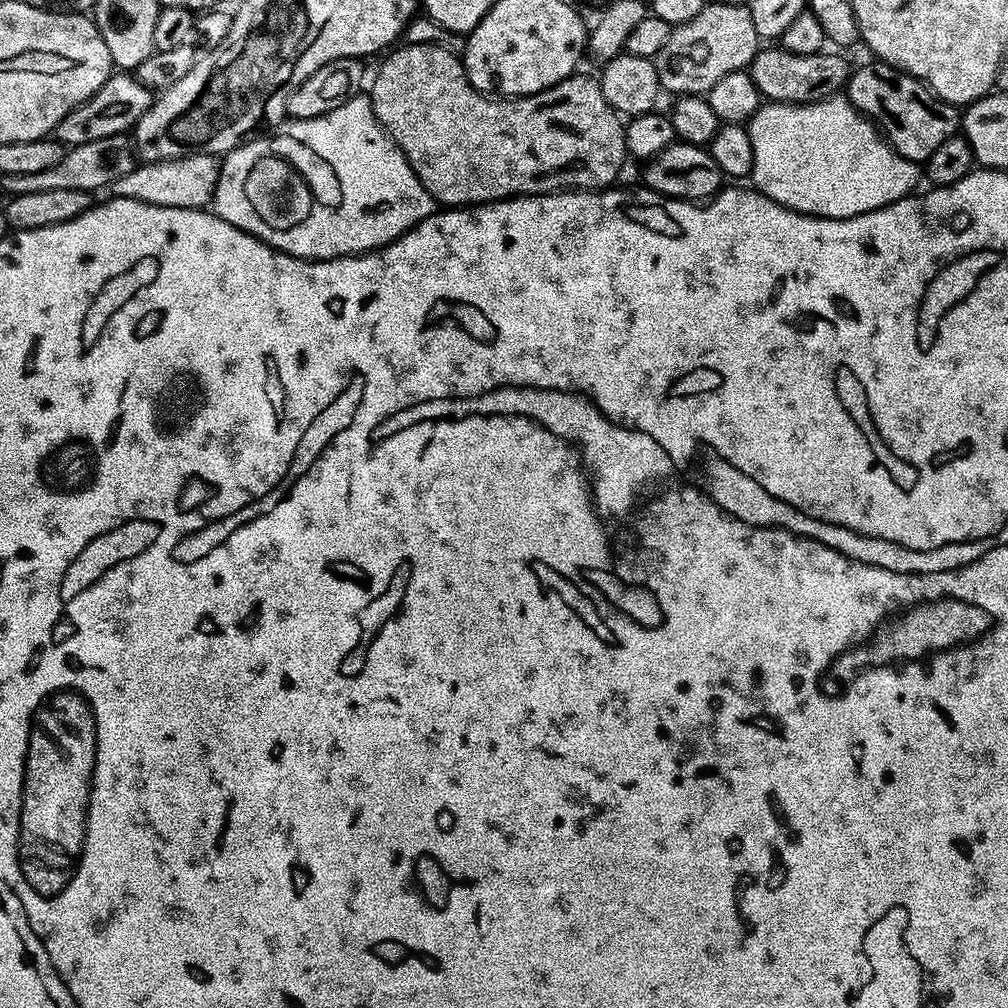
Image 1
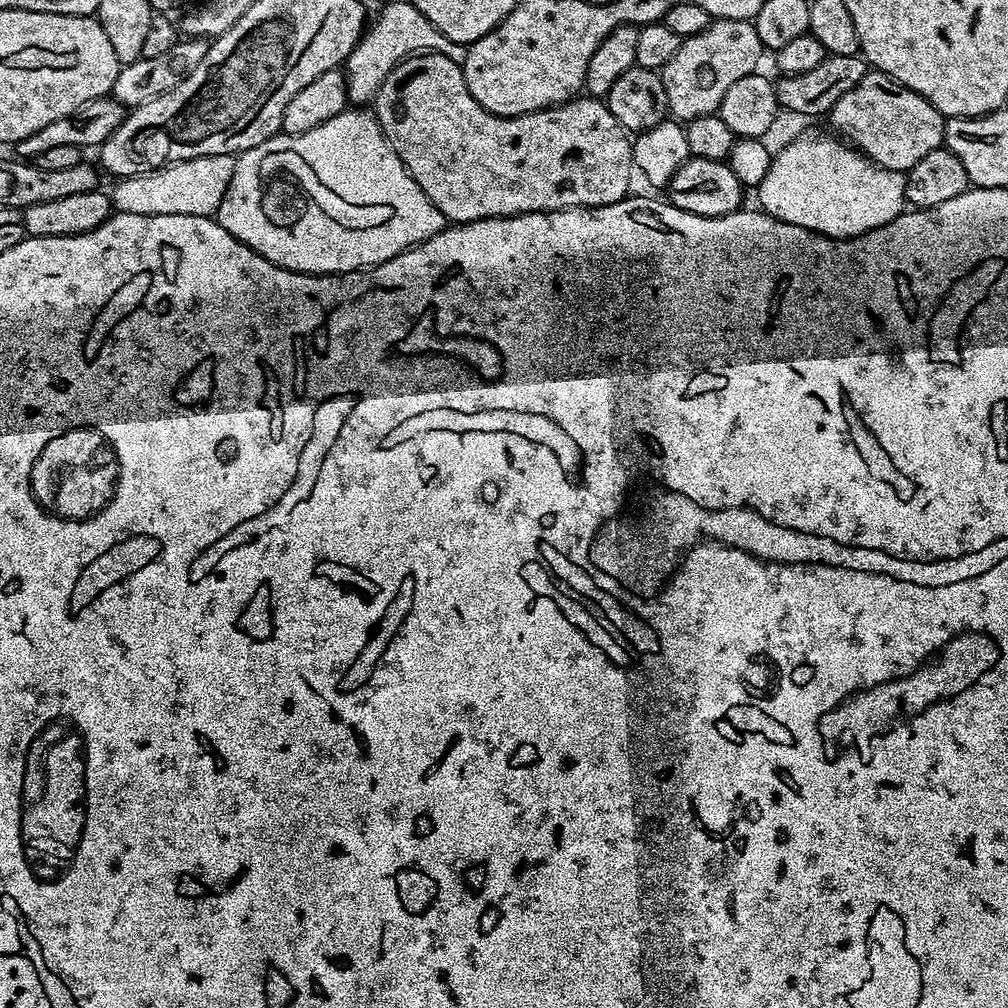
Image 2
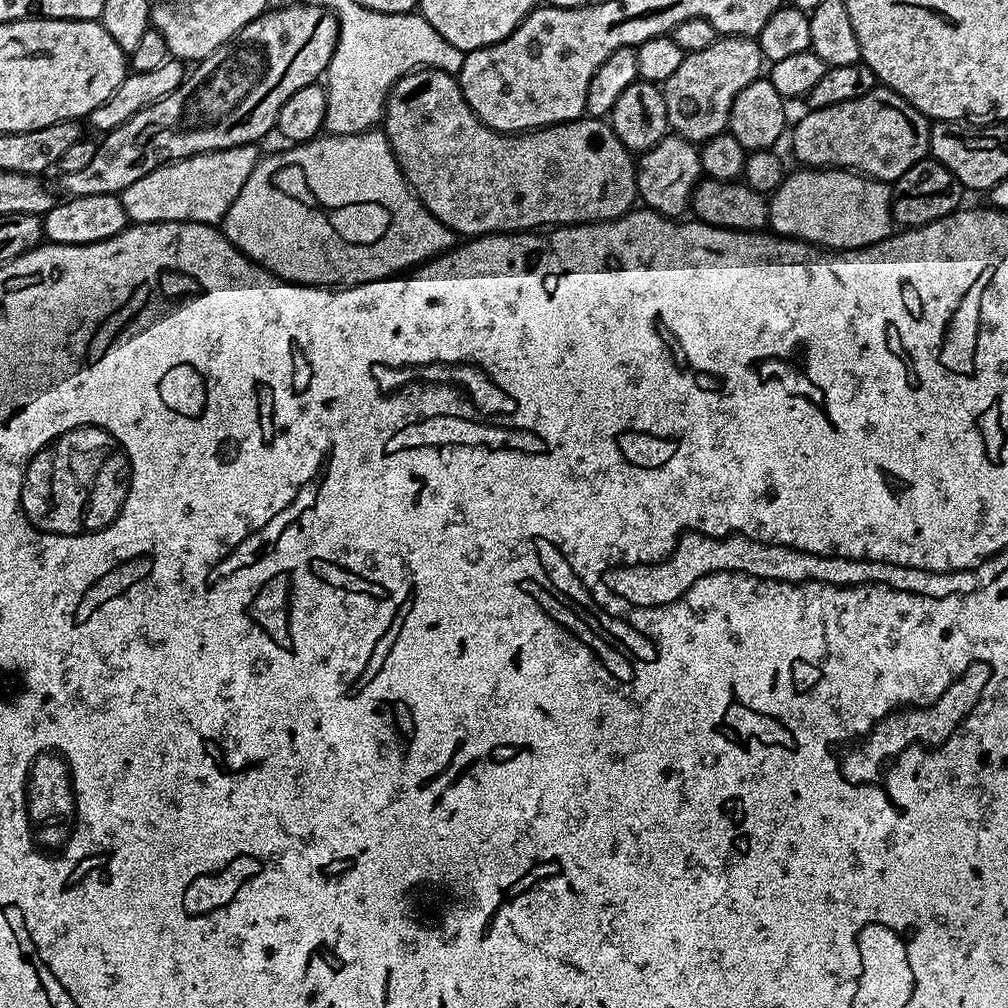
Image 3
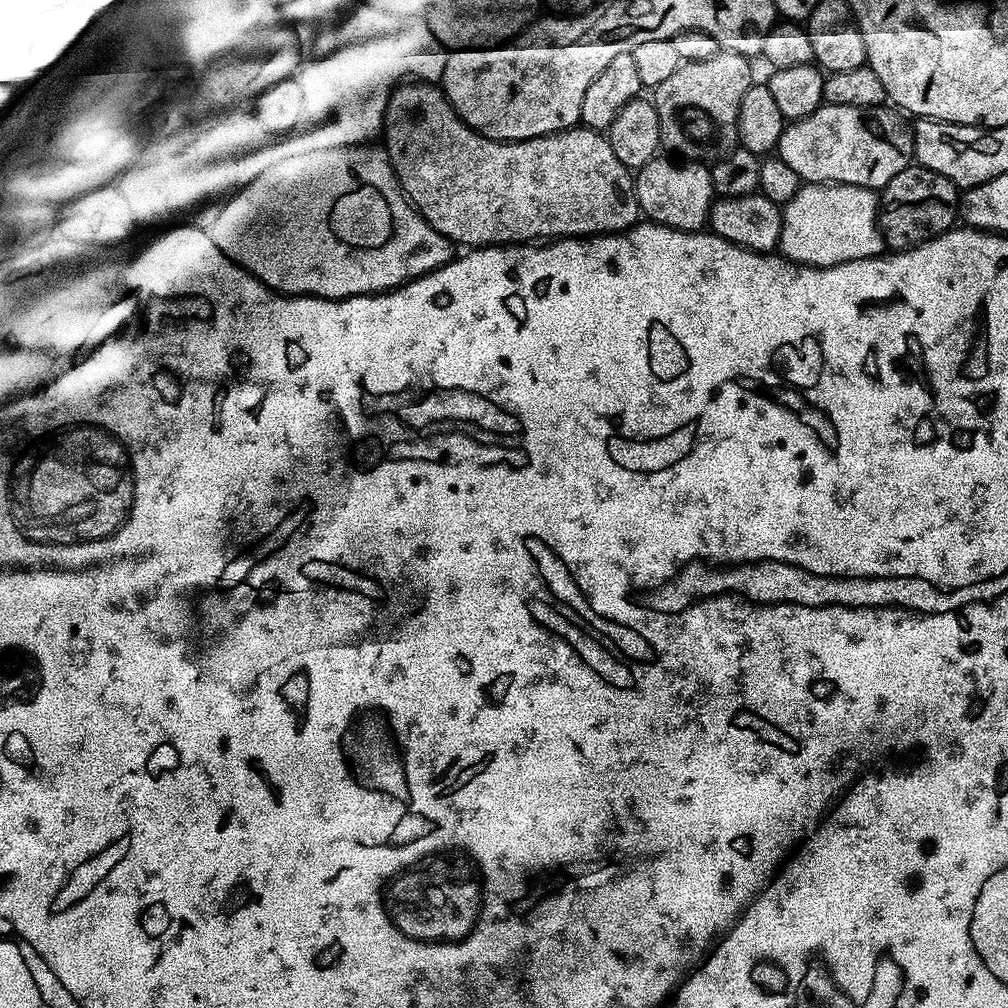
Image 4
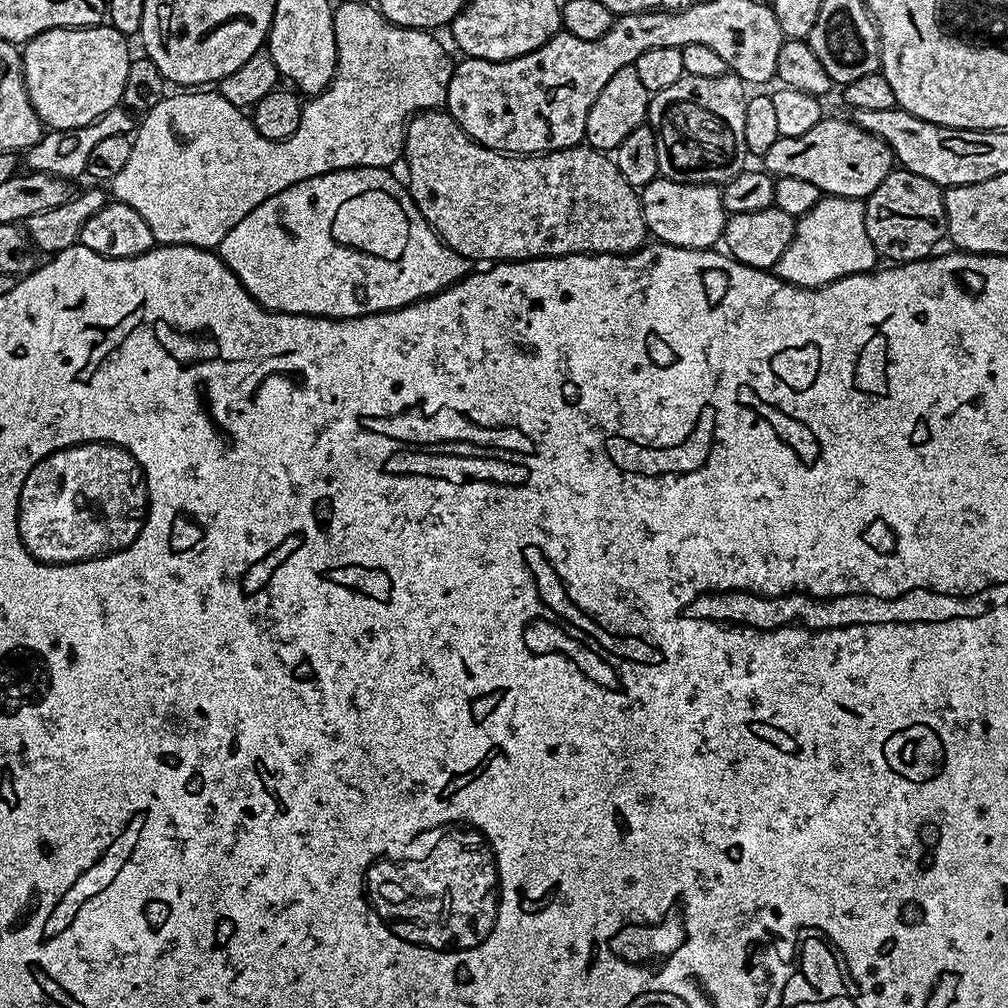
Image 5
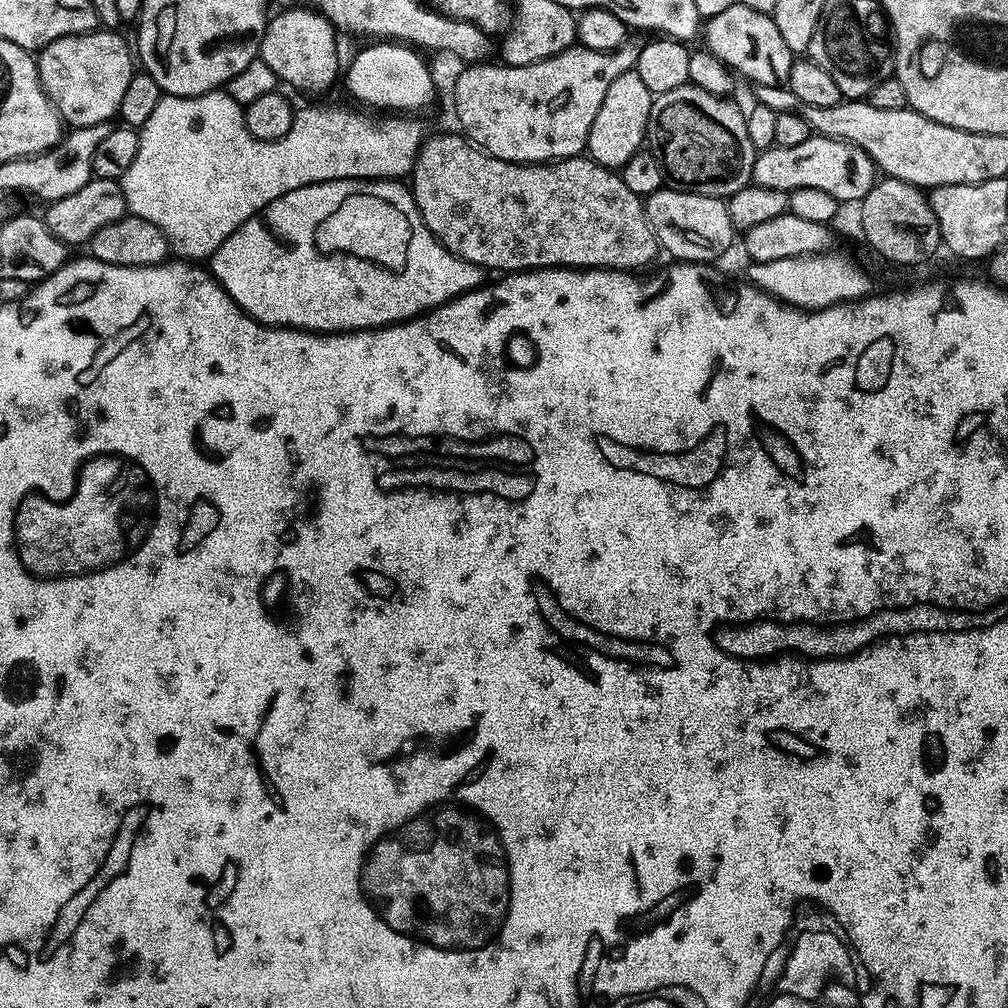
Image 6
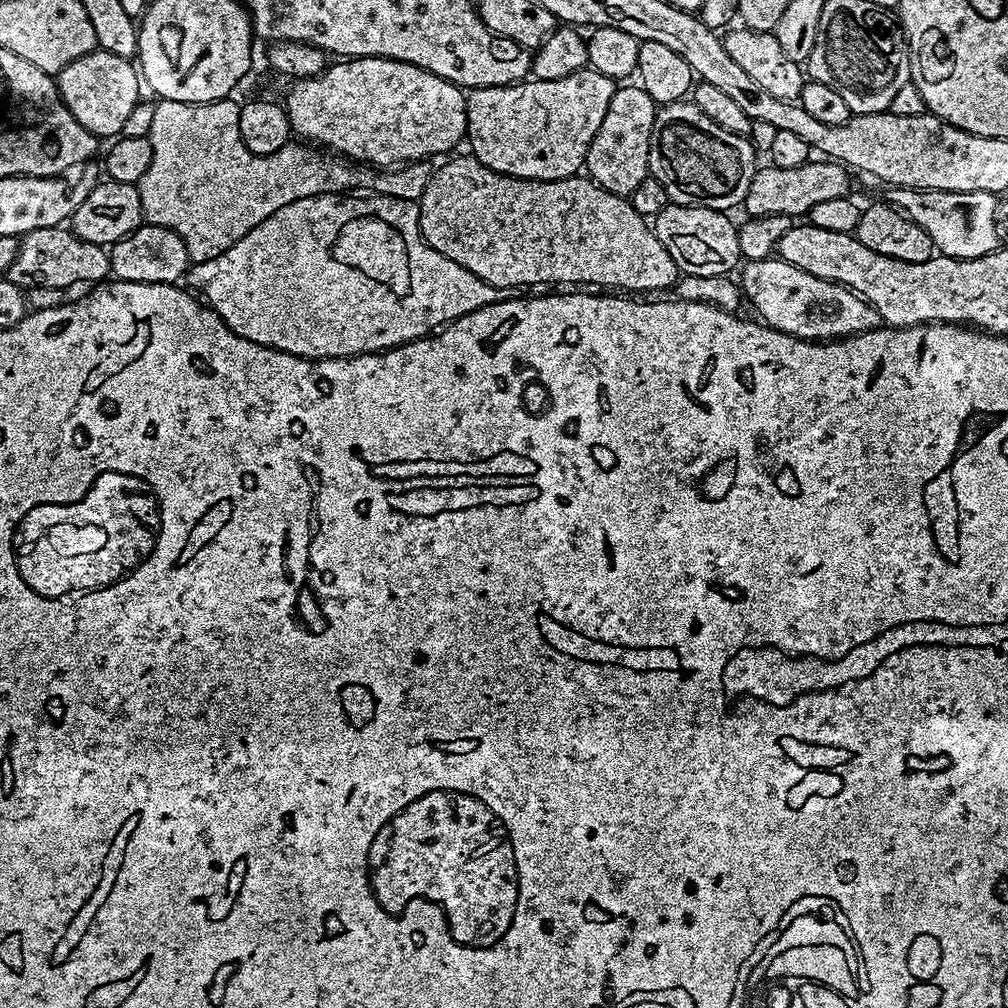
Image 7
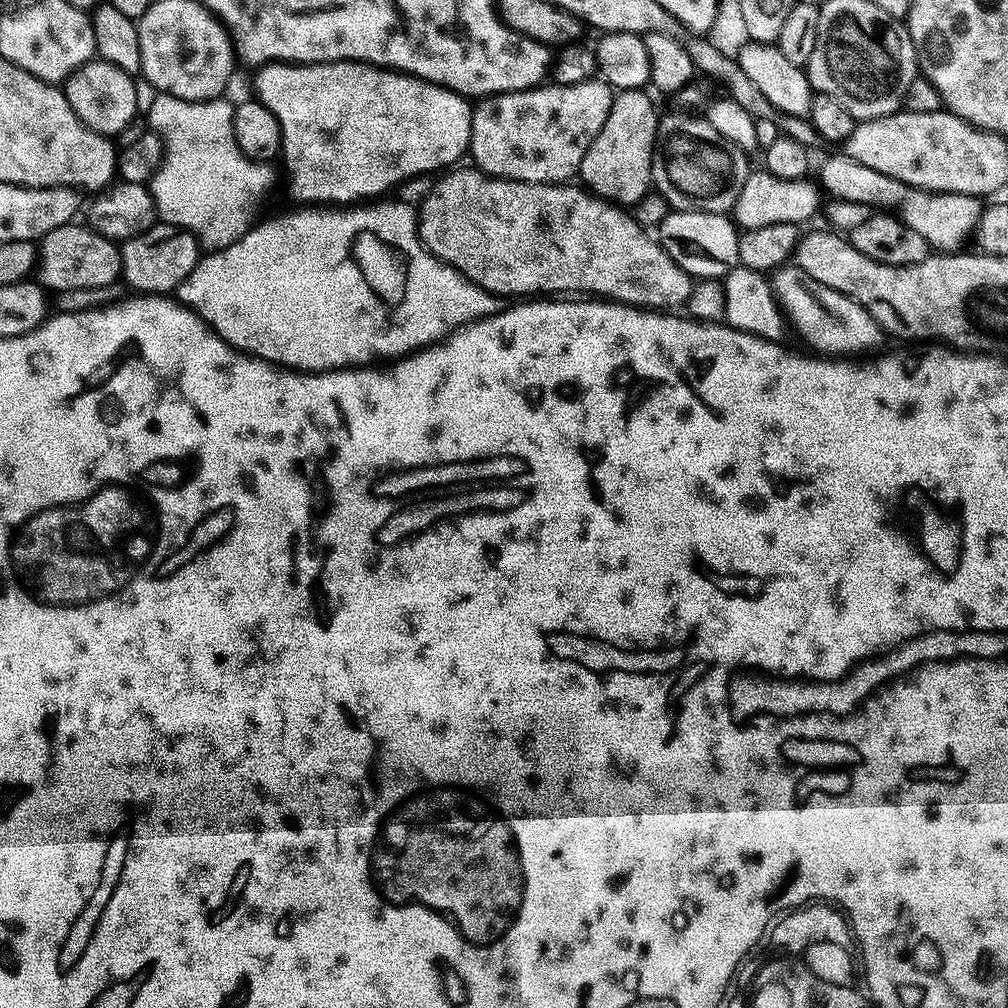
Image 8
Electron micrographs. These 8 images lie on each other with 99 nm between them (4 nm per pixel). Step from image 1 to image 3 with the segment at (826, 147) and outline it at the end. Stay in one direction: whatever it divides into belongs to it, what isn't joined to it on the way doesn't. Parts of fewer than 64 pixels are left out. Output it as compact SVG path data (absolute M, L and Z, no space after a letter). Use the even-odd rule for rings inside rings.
M800 170L804 172L789 171L781 184L771 193L768 200L768 228L775 235L786 236L796 242L803 242L813 246L819 246L824 250L855 250L869 248L871 244L882 242L886 237L893 235L894 221L892 219L892 190L883 180L873 180L861 173L851 170Z

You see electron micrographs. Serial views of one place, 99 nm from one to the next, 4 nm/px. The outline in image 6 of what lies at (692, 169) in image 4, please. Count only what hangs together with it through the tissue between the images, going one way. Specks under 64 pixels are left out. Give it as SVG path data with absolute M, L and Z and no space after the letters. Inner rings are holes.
M663 186L647 197L644 213L656 235L657 245L677 261L694 264L716 262L732 244L734 229L730 222L727 203L719 196L703 196L682 192L675 186Z

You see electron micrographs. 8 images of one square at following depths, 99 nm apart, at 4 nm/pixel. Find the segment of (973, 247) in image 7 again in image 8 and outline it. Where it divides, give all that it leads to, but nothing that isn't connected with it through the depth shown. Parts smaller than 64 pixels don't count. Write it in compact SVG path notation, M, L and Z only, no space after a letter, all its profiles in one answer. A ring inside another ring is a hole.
M828 150L811 157L810 172L818 181L819 187L833 200L864 203L869 206L875 204L900 204L898 214L910 230L918 230L922 238L933 249L944 254L952 254L964 240L964 235L971 233L980 220L982 204L975 196L967 196L961 192L938 192L919 190L890 178L886 174L878 174L878 170L870 170L870 166L862 166L854 158L850 158L843 151Z

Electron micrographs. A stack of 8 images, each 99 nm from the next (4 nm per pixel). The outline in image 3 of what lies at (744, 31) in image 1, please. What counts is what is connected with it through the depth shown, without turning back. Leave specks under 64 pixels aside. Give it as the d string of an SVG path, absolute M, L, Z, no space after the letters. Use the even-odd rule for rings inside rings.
M721 35L710 46L706 46L706 50L687 53L682 66L678 66L678 70L674 70L674 74L670 74L670 78L662 84L669 129L675 135L685 136L693 142L709 140L719 132L725 131L730 118L730 106L734 106L734 98L738 98L738 90L746 90L750 82L761 79L763 72L760 71L763 68L765 71L766 61L760 49L759 39L751 36Z

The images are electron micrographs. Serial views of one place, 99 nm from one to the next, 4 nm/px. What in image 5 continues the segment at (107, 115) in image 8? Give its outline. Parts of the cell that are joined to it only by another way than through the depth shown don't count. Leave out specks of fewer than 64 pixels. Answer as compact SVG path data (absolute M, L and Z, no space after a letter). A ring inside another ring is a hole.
M103 22L96 27L50 29L40 32L23 45L24 84L28 87L28 97L49 129L68 132L72 128L81 128L121 103L127 74L134 59L133 53L128 53L127 42L124 34L108 22Z

